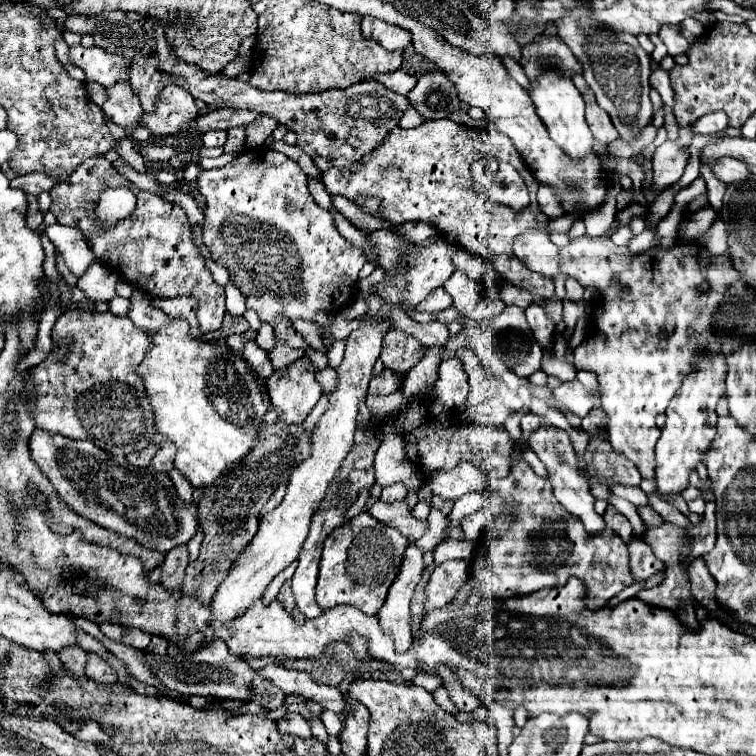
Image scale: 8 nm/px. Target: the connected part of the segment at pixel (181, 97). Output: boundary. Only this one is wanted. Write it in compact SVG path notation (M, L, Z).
M169 85L161 93L157 113L143 115L141 125L145 125L153 135L173 135L179 133L197 116L199 110L191 93L187 93L177 85Z

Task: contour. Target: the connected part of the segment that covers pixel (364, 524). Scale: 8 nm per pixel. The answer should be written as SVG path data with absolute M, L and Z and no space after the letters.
M359 513L345 525L335 527L323 543L317 581L319 607L329 609L339 603L351 603L363 613L375 615L387 597L387 589L395 579L395 573L399 571L405 545L409 545L407 537L393 527L381 525L369 513Z

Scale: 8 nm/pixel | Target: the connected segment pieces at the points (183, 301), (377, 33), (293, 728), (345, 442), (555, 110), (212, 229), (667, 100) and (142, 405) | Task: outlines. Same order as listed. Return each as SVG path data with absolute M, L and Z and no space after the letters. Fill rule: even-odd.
M149 297L149 303L161 311L165 311L173 319L187 319L190 325L191 337L199 339L199 325L195 317L195 299L193 297L173 297L173 299L159 299L159 297Z
M363 19L361 33L365 39L377 41L385 51L405 53L411 47L411 33L407 33L405 29L397 29L395 25L387 25L385 21Z
M299 714L292 715L289 719L281 719L277 724L280 733L296 735L304 739L312 736L309 723Z
M381 313L375 317L365 317L365 323L349 335L343 363L337 367L337 389L329 395L329 407L321 415L311 437L311 457L303 461L303 465L297 465L293 469L281 505L259 519L257 535L247 545L233 571L229 571L227 579L217 587L217 593L213 595L213 603L211 603L217 619L229 621L241 615L257 597L263 595L265 587L273 581L273 577L279 571L283 571L287 565L297 561L301 545L309 533L313 511L325 499L331 481L337 477L343 459L353 447L353 435L357 429L357 421L355 421L357 405L367 395L367 387L373 377L371 369L379 359L381 341L383 335L387 333L387 329L383 329L381 325L383 321L387 319Z
M541 73L537 81L533 81L531 99L535 103L535 111L541 117L543 125L549 131L549 137L561 147L561 151L571 157L575 163L585 159L587 155L597 155L593 149L593 135L585 123L585 103L579 91L575 89L571 79L559 77L559 73Z
M267 147L249 149L221 169L201 171L197 187L205 197L203 241L213 261L229 269L231 283L243 293L247 309L257 311L263 323L269 323L275 329L277 315L287 317L291 323L297 319L313 321L317 313L337 311L341 301L351 299L345 289L357 289L365 253L345 241L337 231L331 213L313 201L307 189L307 175L295 161ZM287 203L293 203L295 209L287 211Z
M661 67L651 73L651 85L659 91L663 103L665 103L667 107L673 107L673 103L675 103L675 101L673 101L673 89L671 89L671 83L669 83L667 73L665 73Z
M63 311L51 329L51 339L55 349L43 363L33 367L31 375L37 395L37 427L71 439L95 441L101 449L119 455L143 451L157 433L153 407L145 393L143 379L137 375L141 359L151 349L151 337L135 327L127 317L117 317L113 313L101 315L89 311Z

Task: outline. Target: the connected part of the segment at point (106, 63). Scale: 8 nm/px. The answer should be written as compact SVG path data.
M71 47L71 61L85 71L87 81L95 81L105 89L129 79L129 63L119 55L103 53L99 47Z

